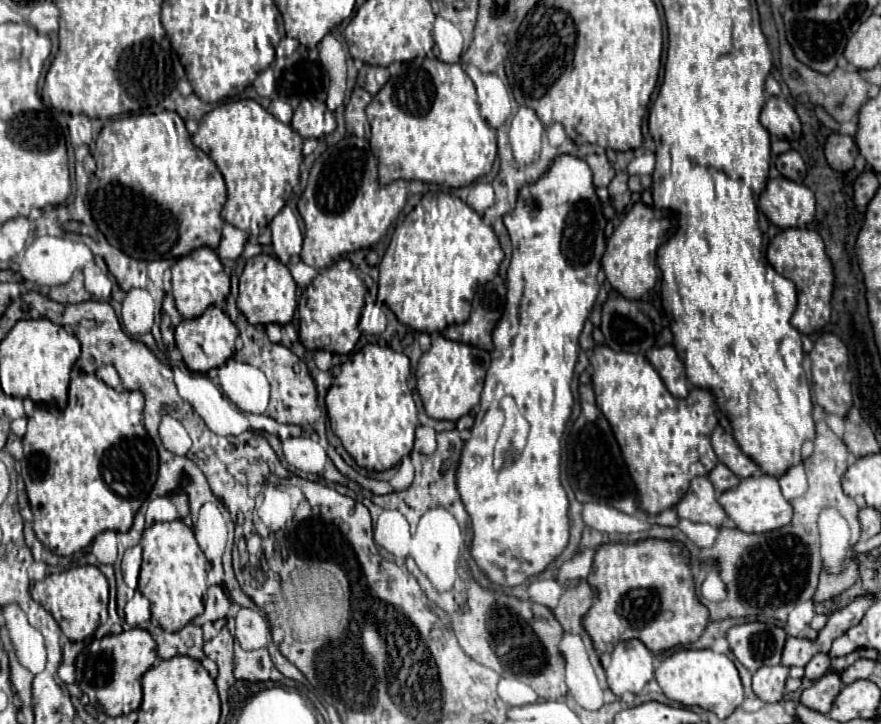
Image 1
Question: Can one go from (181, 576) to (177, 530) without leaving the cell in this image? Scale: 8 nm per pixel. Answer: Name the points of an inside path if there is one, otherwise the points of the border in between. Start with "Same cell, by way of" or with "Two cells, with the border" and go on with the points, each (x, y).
Same cell, by way of (179, 553)

